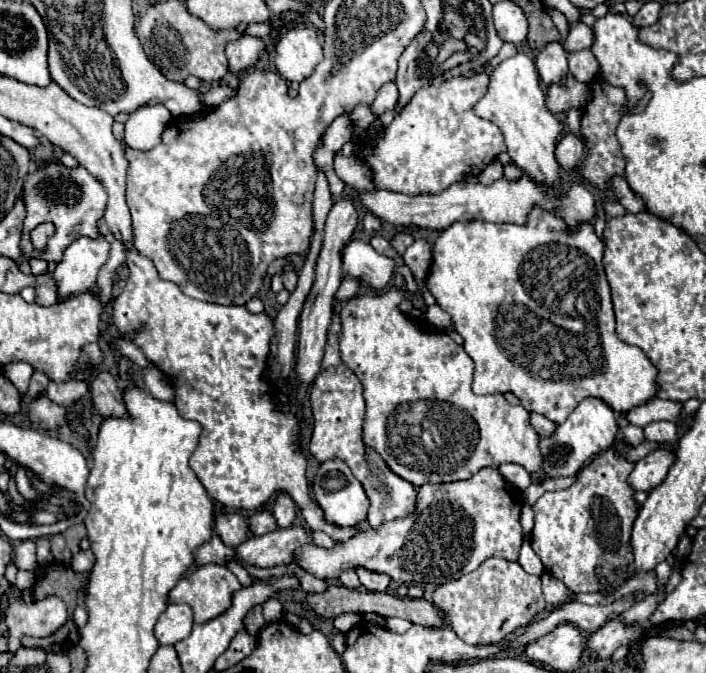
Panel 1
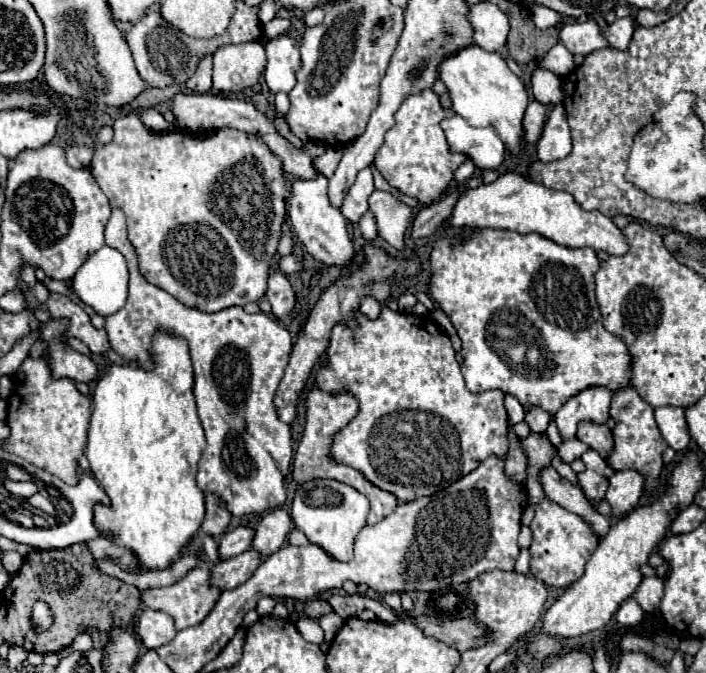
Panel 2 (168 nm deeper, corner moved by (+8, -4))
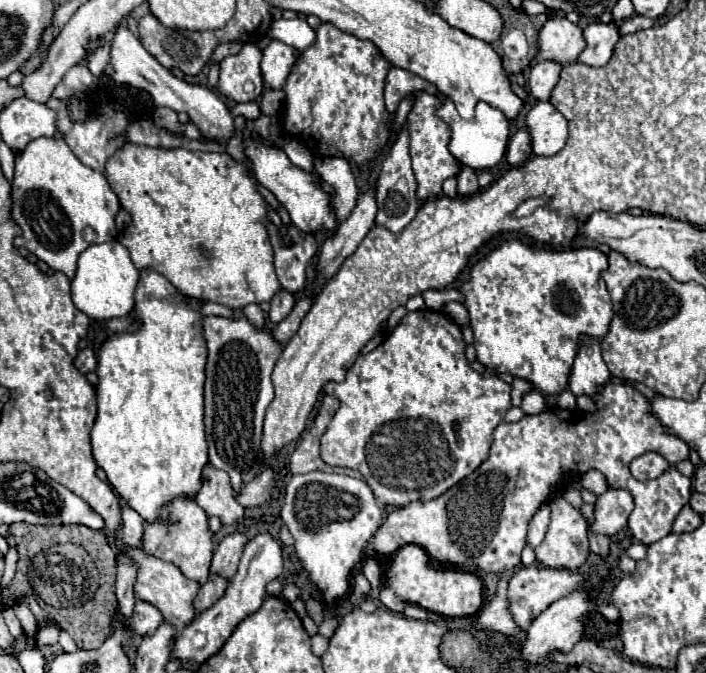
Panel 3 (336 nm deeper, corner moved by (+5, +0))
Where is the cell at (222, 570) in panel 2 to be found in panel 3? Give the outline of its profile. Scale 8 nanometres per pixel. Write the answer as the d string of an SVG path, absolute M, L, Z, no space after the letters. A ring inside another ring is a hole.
M218 576L208 578L208 582L204 586L200 586L198 596L194 598L196 612L204 612L206 608L210 608L226 592L226 586L228 586L228 580L224 580L224 578L218 578Z

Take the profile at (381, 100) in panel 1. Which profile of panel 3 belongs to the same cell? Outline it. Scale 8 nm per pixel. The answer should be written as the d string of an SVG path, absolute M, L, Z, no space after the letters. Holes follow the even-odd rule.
M314 158L314 168L320 178L334 188L330 194L330 208L336 220L344 222L358 202L358 188L350 164L344 158Z

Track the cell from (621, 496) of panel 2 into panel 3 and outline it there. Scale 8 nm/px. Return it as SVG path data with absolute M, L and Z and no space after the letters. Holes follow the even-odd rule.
M608 488L594 504L594 516L588 530L592 534L614 536L626 526L626 518L630 516L632 508L634 500L630 498L630 492Z

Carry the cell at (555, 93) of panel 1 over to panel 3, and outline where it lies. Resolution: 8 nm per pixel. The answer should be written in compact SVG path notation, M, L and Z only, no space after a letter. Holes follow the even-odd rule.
M522 128L512 136L512 140L508 144L506 160L508 160L510 166L522 166L530 156L532 156L530 134L526 134L526 128Z

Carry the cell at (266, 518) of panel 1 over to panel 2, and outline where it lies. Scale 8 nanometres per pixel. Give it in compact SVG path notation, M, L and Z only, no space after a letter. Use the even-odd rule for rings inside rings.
M239 526L231 532L225 532L219 540L219 556L221 560L227 560L231 556L237 556L241 552L245 552L247 548L251 548L255 538L255 530L247 528L247 526Z

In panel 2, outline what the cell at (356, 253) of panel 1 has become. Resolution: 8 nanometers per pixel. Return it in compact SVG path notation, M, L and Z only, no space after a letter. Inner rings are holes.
M319 176L317 180L295 180L291 186L291 196L287 198L287 216L291 220L293 230L297 232L297 238L303 242L303 246L315 260L327 266L345 268L355 256L355 246L349 238L345 216L329 204L327 182L329 180L325 176Z

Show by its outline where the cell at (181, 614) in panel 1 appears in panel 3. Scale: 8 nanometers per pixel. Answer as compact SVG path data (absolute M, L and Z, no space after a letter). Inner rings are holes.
M136 600L134 606L134 616L132 616L132 630L138 636L146 636L146 634L154 634L154 630L164 622L164 616L160 614L160 610L144 600Z

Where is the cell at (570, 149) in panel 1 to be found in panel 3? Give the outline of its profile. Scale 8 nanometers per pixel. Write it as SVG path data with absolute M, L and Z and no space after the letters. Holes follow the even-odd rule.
M536 102L526 114L526 126L530 132L532 152L536 156L552 156L566 144L568 126L566 118L550 102Z

